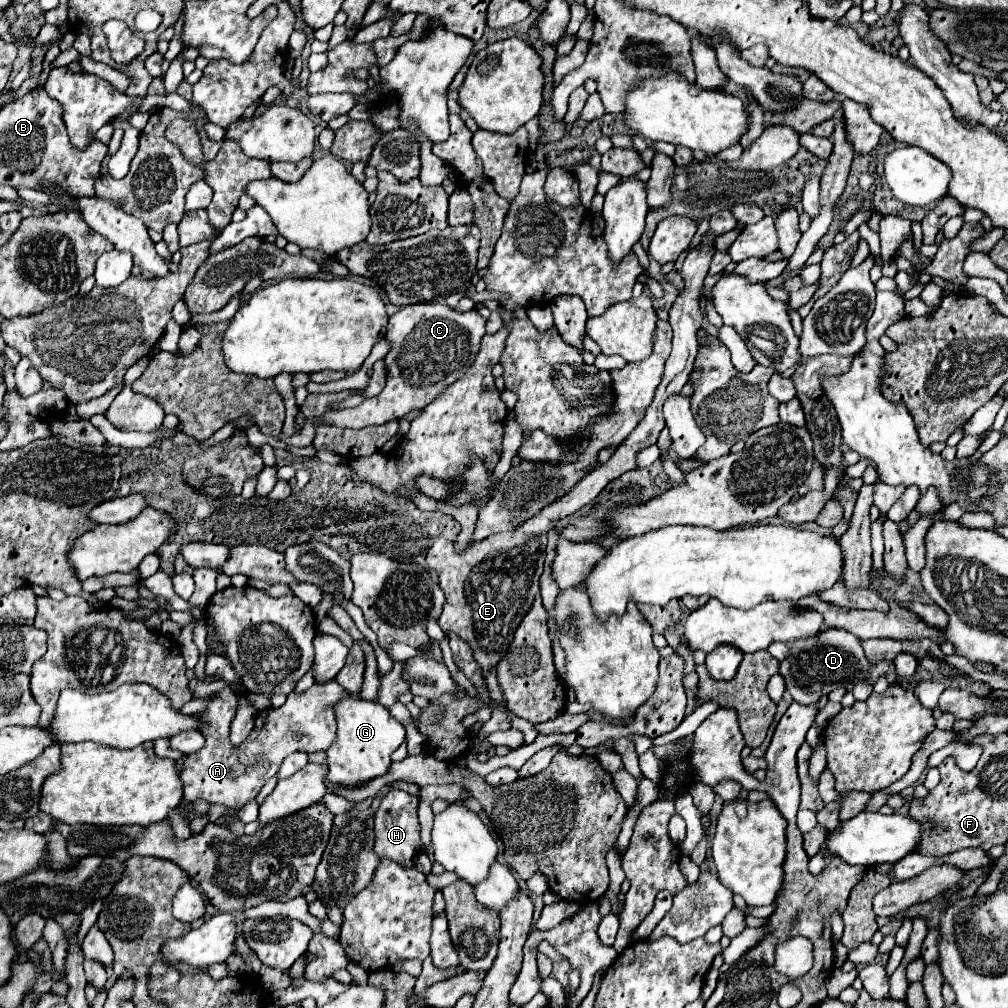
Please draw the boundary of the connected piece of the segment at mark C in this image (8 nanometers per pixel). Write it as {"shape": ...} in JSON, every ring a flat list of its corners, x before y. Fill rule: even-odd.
{"shape":[[408,304,400,308,390,316,384,338,390,344,386,354,388,380,384,390,356,408,332,410,324,418,342,428,364,428,368,424,384,424,396,416,404,418,422,412,436,396,440,396,440,392,444,392,444,388,464,376,466,366,472,364,476,352,480,352,480,340,486,334,484,326,486,320,478,310,458,312,446,304]]}

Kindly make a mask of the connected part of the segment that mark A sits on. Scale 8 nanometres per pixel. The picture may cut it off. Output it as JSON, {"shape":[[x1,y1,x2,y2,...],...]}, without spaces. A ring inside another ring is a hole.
{"shape":[[334,680,314,684,300,694,292,692,280,708,270,708,264,714,258,712,254,730,250,732,246,742,234,748,230,744,229,731,237,708,237,697,229,688,219,691,218,702,214,698,200,714,208,722,208,726,200,730,206,736,204,748,183,757,184,770,180,774,180,780,184,782,184,800,204,798,212,804,242,808,246,802,258,796,264,782,278,772,282,760,290,752,320,752,328,750,336,742,334,706,344,696,348,696,348,692,344,692]]}

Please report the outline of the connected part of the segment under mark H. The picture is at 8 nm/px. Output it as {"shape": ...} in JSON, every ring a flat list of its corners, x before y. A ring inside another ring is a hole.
{"shape":[[390,790,376,810,374,816,374,852,378,858,396,860,402,868,412,868,414,856,422,850,420,820,418,820,418,798,404,790]]}

